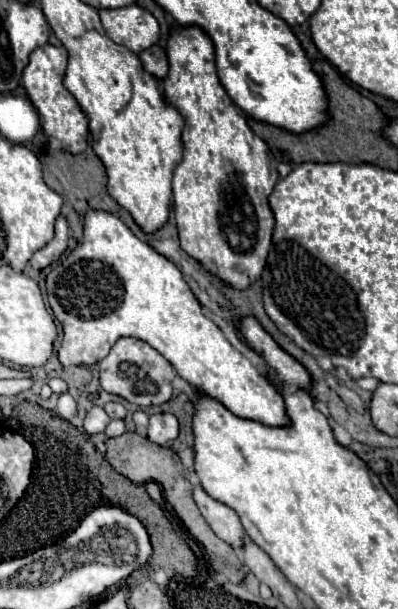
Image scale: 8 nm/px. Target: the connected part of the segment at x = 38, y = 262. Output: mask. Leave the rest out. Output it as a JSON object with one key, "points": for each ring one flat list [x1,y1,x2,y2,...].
{"points":[[58,217,54,239,52,239,44,249,40,249,40,251,34,253,30,265,32,265,36,271,42,271,42,269,46,269,48,265,52,265,54,261,58,261,60,255,68,249,68,239,70,239,68,223,66,223,64,217]]}

